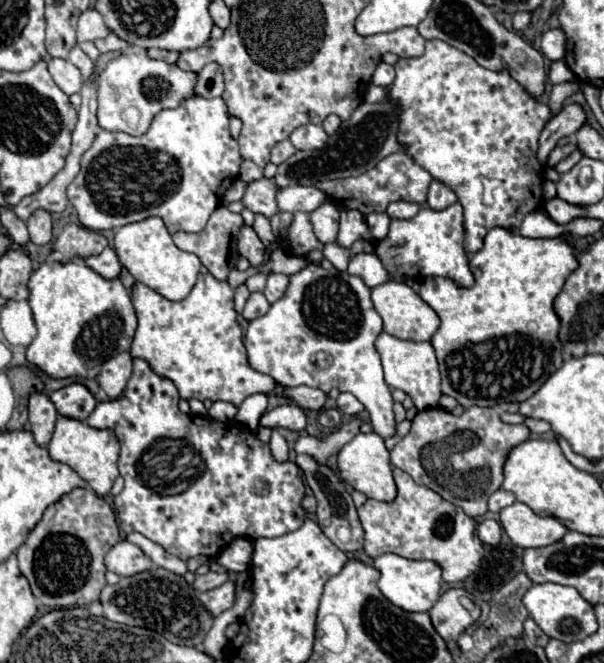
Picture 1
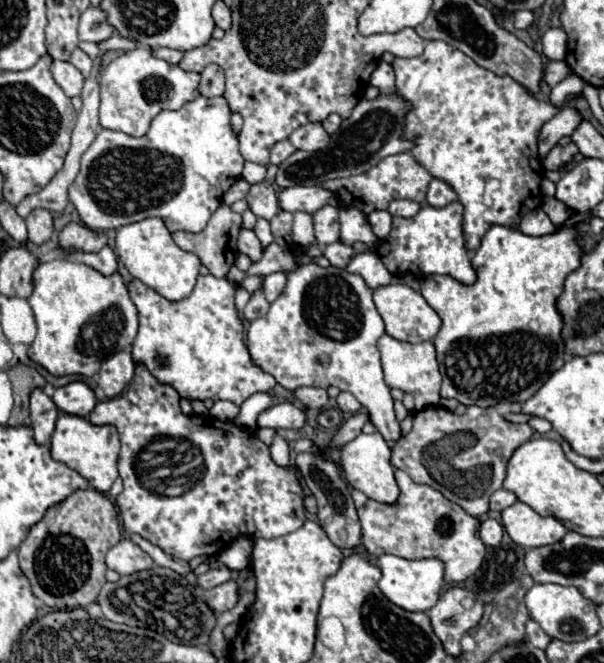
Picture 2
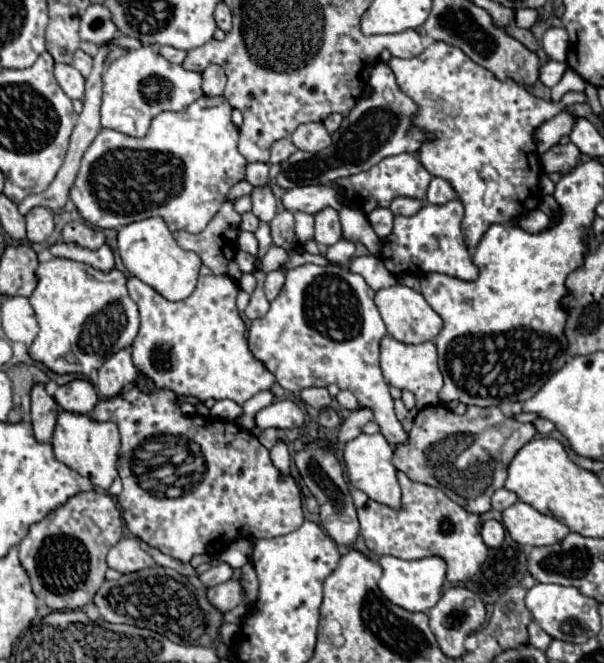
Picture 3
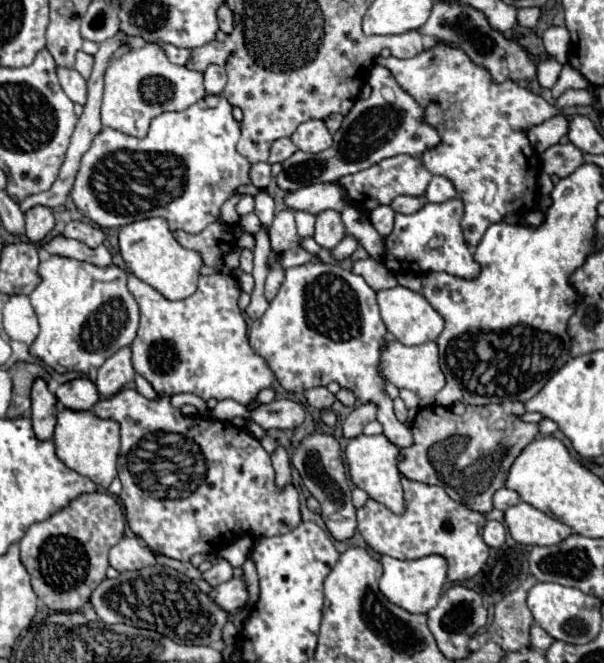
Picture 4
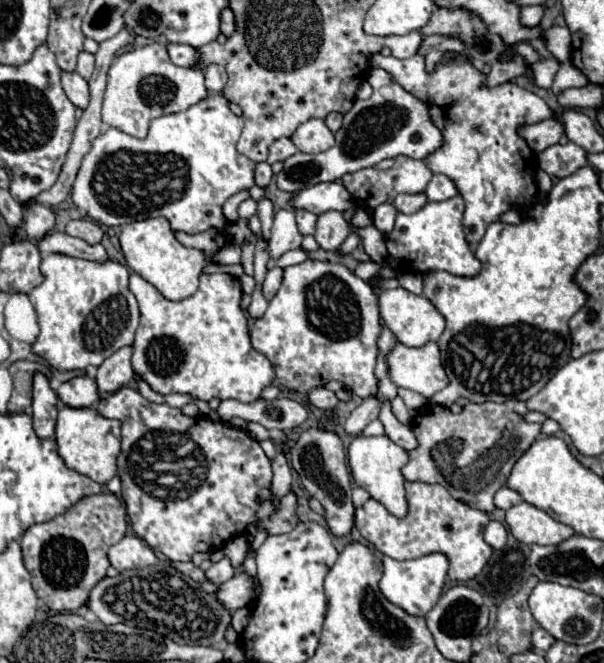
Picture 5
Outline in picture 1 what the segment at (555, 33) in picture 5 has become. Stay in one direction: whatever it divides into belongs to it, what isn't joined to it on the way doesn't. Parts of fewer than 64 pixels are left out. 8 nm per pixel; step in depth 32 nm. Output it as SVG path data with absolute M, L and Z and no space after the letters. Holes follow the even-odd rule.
M548 30L542 36L542 54L548 60L562 60L566 54L566 36L564 32L558 30Z

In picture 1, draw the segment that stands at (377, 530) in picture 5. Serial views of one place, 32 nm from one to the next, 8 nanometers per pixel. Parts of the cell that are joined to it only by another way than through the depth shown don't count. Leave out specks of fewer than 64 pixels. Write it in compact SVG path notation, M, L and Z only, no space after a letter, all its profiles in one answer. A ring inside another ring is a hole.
M394 468L398 496L392 502L378 502L378 500L366 500L364 506L358 508L358 516L364 528L364 550L368 556L378 558L380 554L392 552L402 558L410 560L434 560L442 566L442 580L444 582L462 582L466 580L482 562L484 558L484 546L480 538L476 536L476 520L464 514L462 508L456 508L454 504L448 504L440 494L432 492L428 486L416 484L404 470Z

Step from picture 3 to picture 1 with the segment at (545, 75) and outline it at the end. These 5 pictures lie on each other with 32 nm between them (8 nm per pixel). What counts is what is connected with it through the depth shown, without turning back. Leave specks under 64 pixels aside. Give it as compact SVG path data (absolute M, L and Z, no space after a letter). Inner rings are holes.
M560 60L560 62L552 62L546 80L548 80L550 84L560 84L560 82L566 82L566 80L572 80L572 78L574 78L572 70Z

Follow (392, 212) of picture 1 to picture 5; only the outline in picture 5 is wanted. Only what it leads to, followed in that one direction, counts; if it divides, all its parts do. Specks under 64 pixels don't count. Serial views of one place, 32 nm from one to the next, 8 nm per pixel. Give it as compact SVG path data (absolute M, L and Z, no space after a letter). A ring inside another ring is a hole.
M418 192L418 194L400 194L400 196L394 198L396 210L404 212L404 214L412 214L412 212L420 210L426 202L428 202L428 198L424 196L424 192Z

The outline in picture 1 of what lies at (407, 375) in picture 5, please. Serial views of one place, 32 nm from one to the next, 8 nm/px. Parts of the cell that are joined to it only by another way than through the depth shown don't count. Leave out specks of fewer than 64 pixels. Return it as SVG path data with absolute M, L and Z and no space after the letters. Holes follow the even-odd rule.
M382 332L376 340L376 350L382 358L384 380L390 388L404 390L408 396L412 396L416 410L426 410L426 408L438 406L438 400L442 396L442 392L440 392L440 372L438 372L436 354L434 354L434 348L432 348L430 342L398 340L398 338Z

